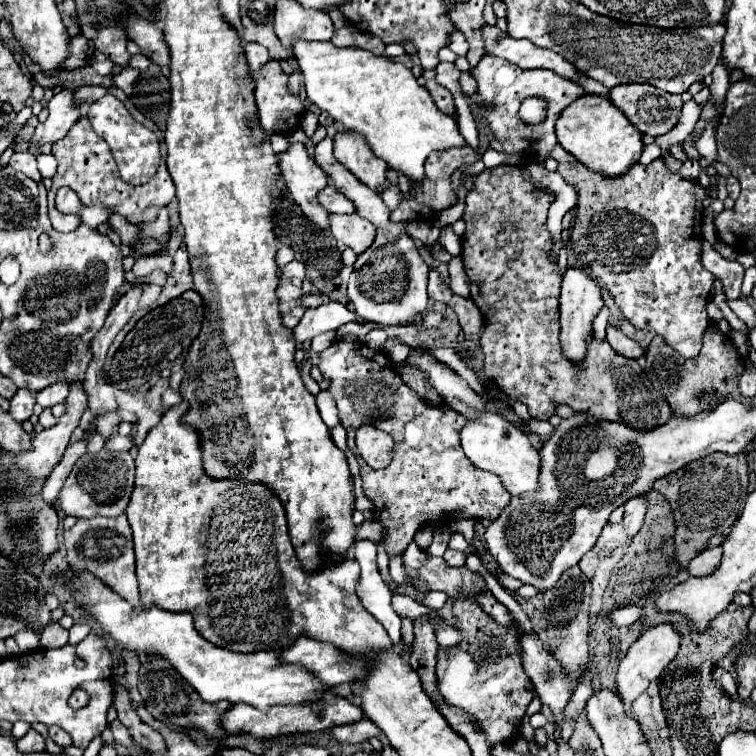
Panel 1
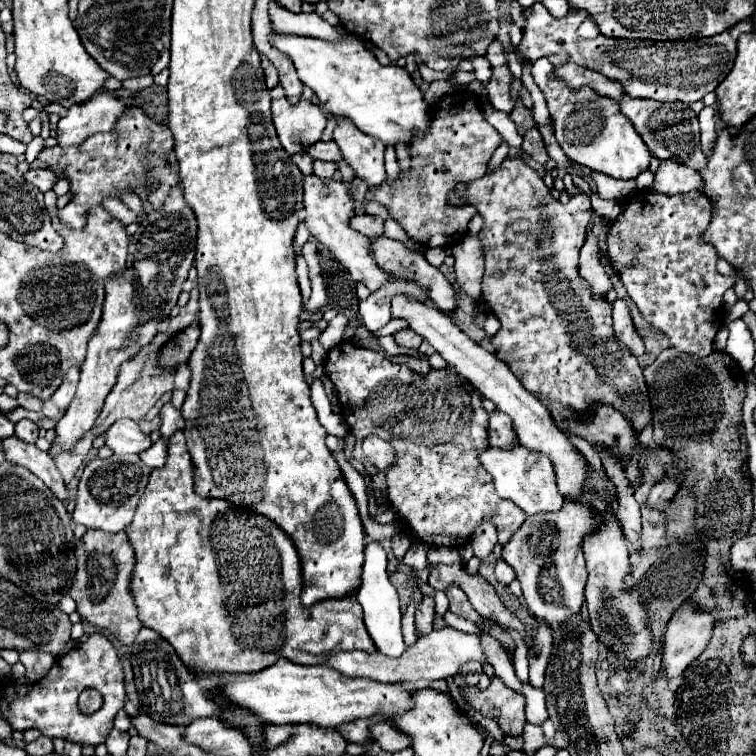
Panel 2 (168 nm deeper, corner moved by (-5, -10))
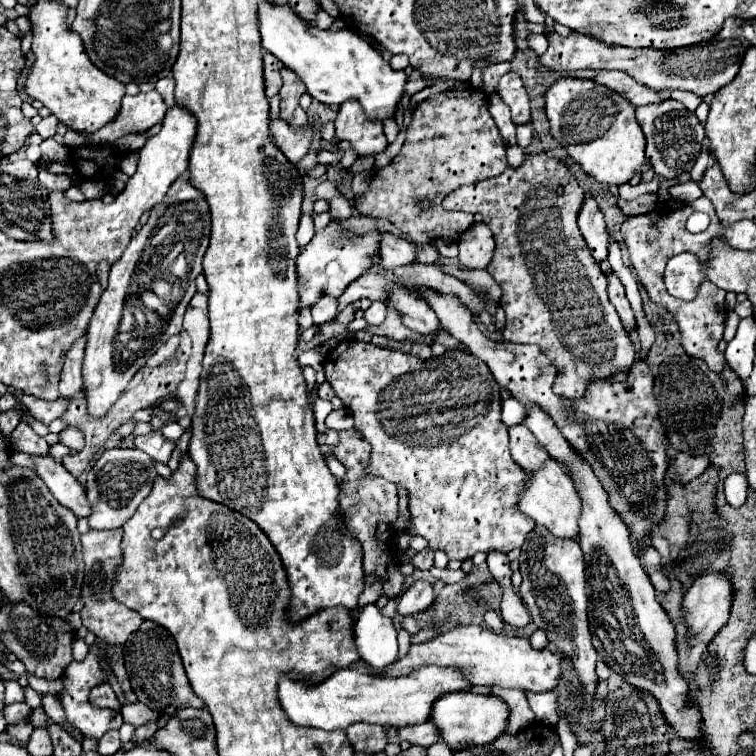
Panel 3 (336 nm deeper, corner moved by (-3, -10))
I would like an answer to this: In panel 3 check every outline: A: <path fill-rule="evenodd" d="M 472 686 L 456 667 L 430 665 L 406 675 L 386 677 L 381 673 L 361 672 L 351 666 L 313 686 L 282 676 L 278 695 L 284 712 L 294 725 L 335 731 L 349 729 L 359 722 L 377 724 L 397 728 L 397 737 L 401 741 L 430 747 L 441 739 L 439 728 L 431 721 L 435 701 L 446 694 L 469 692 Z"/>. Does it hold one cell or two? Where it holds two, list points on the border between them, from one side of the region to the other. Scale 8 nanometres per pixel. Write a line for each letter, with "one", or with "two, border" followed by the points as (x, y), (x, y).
A: two, border (430, 720), (428, 719), (419, 724), (401, 726), (398, 729)

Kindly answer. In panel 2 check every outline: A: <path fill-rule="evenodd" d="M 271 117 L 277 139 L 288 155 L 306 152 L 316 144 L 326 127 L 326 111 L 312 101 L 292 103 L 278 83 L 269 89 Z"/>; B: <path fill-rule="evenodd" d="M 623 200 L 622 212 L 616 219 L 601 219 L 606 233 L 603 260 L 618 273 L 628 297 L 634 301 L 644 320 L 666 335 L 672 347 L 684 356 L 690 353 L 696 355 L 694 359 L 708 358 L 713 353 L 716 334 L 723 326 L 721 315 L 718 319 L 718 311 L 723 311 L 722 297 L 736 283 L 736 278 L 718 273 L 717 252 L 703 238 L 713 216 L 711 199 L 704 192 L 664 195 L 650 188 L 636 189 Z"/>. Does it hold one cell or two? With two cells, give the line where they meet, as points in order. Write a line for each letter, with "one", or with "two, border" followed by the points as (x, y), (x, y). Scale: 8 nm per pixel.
A: one
B: one

